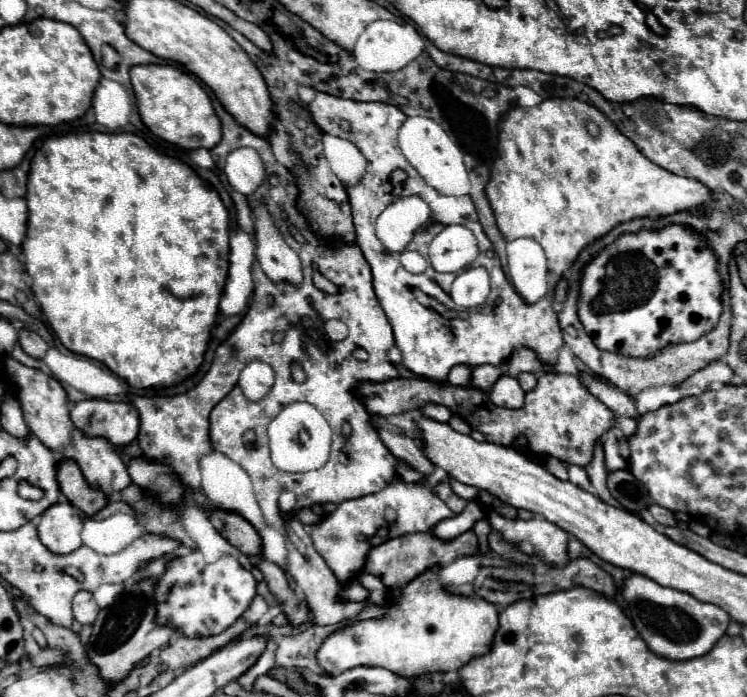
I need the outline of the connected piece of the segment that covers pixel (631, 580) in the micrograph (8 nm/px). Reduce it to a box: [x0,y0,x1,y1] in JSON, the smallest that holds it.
[621,574,731,660]

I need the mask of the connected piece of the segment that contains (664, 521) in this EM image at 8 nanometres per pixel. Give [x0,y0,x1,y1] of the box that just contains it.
[649,504,677,526]

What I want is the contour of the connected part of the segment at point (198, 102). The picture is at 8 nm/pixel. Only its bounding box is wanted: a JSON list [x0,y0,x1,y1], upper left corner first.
[129,64,221,150]

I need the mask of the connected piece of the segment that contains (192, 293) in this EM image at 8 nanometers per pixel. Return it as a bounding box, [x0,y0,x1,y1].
[23,132,229,388]

